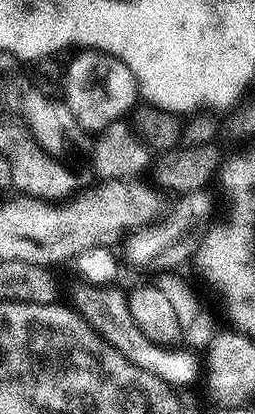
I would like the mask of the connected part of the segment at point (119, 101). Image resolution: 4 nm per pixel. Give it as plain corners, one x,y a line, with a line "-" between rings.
80,51
75,55
77,57
66,65
62,100
68,105
71,120
95,135
110,123
127,118
133,112
138,101
138,86
130,67
109,53

